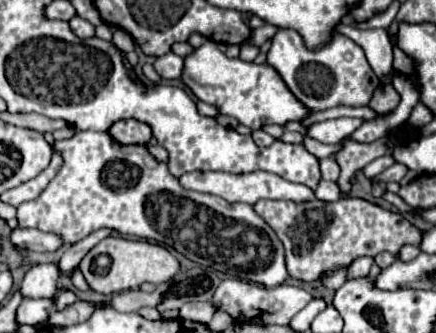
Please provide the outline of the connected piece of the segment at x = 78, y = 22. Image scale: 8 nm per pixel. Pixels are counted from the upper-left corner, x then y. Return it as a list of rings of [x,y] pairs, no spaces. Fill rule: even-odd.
[[[74,16],[70,20],[70,28],[78,38],[92,38],[94,36],[94,26],[88,20],[82,20],[80,16]]]

